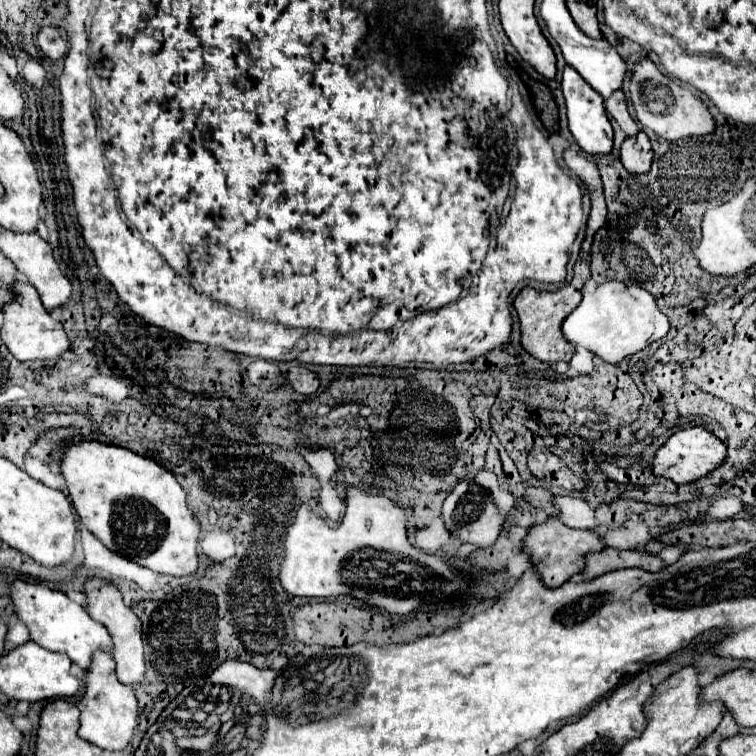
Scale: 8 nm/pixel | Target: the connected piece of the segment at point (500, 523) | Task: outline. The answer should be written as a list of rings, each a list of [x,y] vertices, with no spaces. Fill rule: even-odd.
[[[460,481],[454,487],[454,491],[446,497],[444,507],[442,507],[442,515],[444,515],[446,527],[450,533],[460,537],[460,541],[472,543],[476,547],[492,545],[504,529],[504,515],[500,511],[500,507],[496,505],[492,493],[486,487],[478,485],[476,481]]]

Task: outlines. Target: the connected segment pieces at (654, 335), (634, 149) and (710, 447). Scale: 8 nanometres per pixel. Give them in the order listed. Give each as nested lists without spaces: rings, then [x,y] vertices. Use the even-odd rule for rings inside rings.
[[[606,281],[606,283],[598,285],[594,291],[584,293],[582,303],[566,317],[566,321],[562,325],[562,331],[564,331],[564,335],[570,343],[582,345],[584,349],[598,355],[602,361],[620,363],[624,357],[630,357],[630,355],[642,351],[644,347],[648,347],[650,343],[662,339],[668,333],[668,327],[670,325],[668,325],[666,315],[658,311],[658,305],[648,291],[644,291],[638,285],[624,285],[624,283],[618,283],[618,281]]]
[[[640,131],[634,137],[626,137],[620,149],[620,159],[622,165],[630,171],[630,173],[646,173],[652,165],[652,145],[650,139],[644,131]]]
[[[690,427],[668,437],[668,441],[658,447],[650,465],[654,475],[662,475],[666,479],[672,479],[676,485],[682,485],[708,475],[714,467],[718,467],[724,461],[724,457],[726,457],[726,445],[718,437],[714,437],[704,427]]]

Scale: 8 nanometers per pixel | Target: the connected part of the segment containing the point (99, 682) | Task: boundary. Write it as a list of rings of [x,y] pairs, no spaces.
[[[98,651],[92,657],[92,665],[86,673],[86,691],[80,701],[80,729],[78,735],[92,745],[106,749],[106,751],[122,751],[130,745],[134,729],[136,729],[136,719],[138,719],[138,705],[134,691],[126,685],[122,685],[116,679],[116,663],[112,655]]]

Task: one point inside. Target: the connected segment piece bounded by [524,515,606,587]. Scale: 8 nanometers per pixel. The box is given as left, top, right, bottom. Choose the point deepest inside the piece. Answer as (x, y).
(558, 552)

